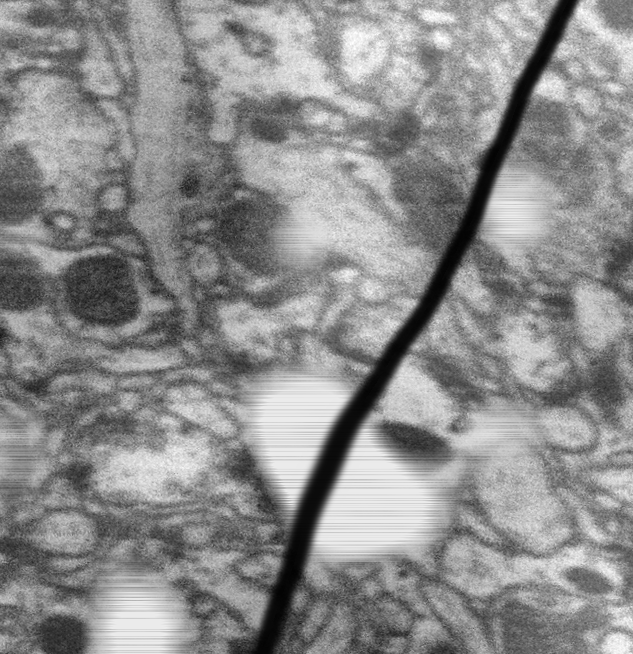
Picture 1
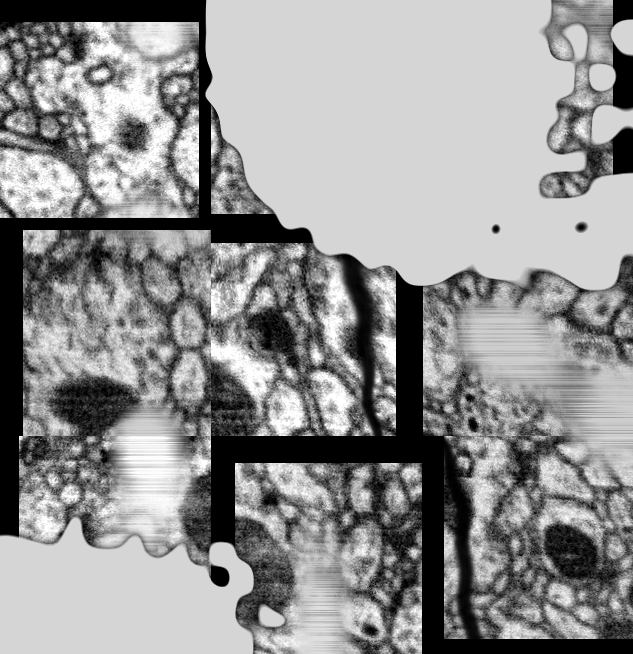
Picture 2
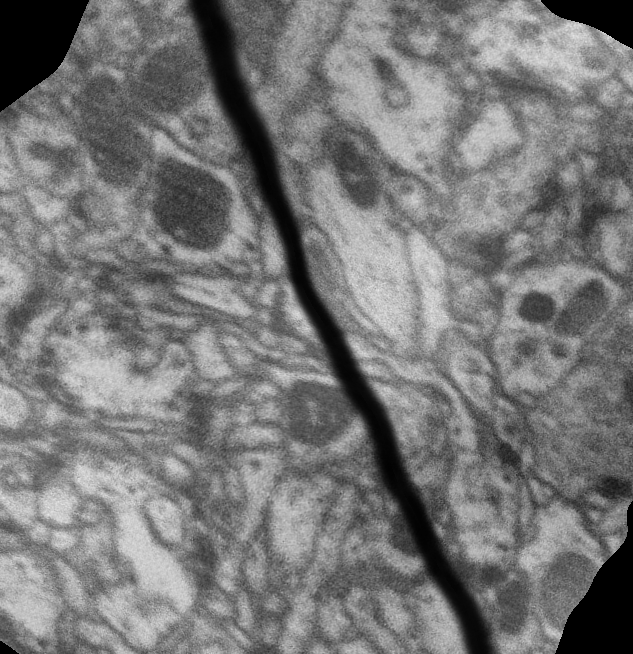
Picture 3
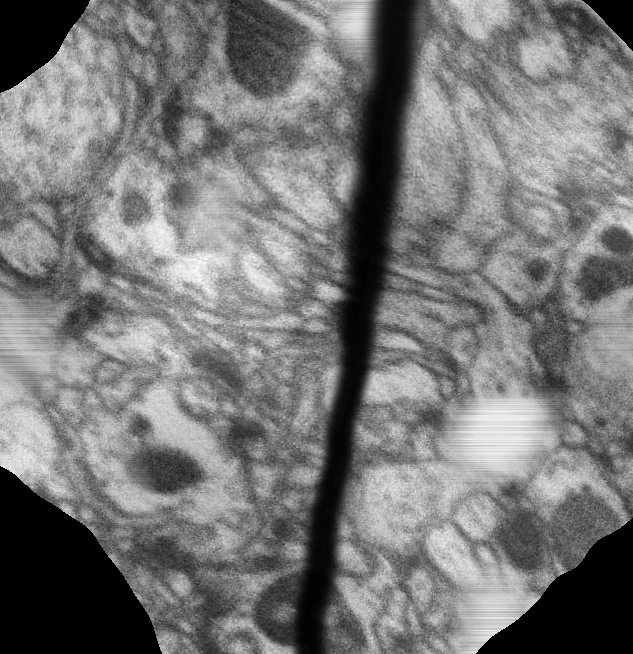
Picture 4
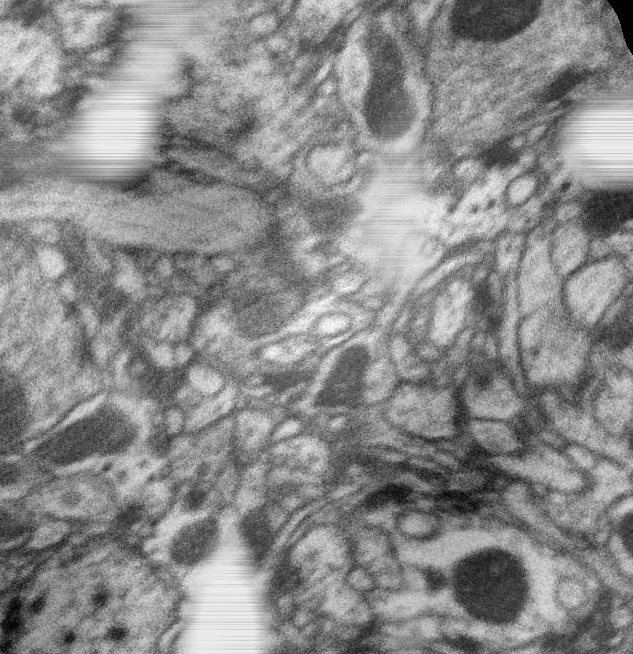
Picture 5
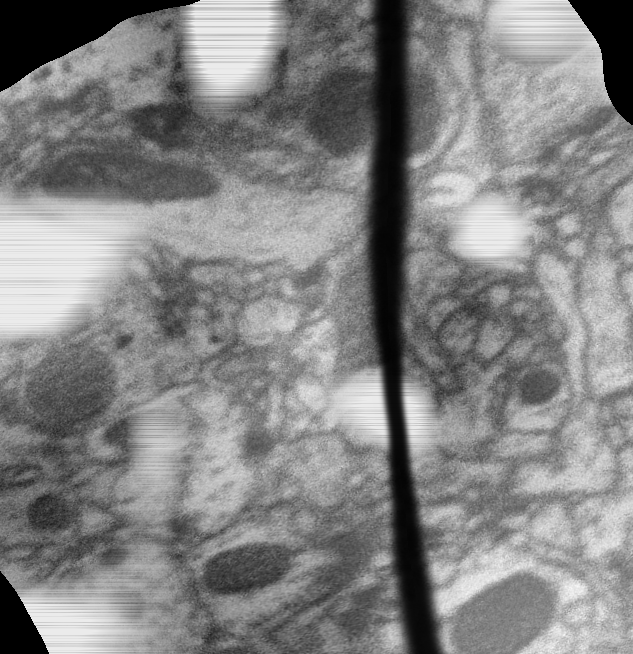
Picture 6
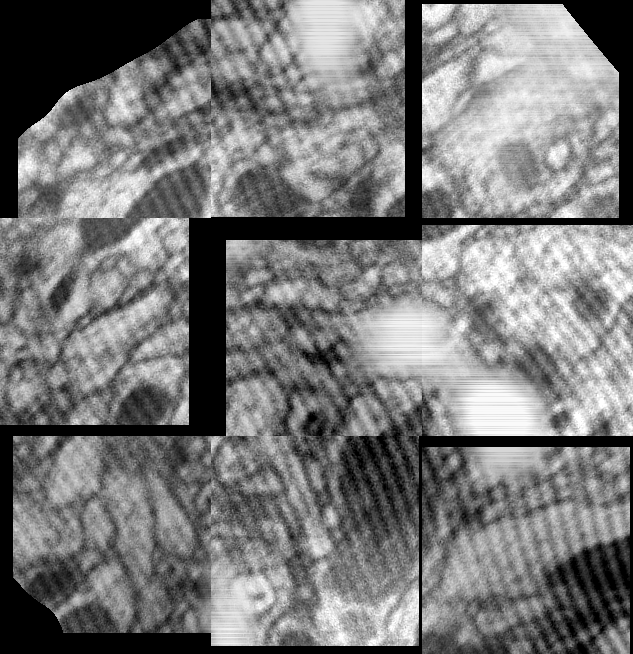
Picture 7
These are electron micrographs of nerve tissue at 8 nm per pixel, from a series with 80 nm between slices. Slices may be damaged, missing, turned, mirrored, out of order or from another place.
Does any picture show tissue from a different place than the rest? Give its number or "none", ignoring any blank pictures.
2

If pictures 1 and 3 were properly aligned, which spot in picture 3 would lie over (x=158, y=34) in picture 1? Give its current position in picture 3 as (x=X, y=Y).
(x=301, y=38)

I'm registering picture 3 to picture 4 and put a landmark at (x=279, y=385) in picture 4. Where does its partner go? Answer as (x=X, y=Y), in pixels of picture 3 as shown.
(x=235, y=497)

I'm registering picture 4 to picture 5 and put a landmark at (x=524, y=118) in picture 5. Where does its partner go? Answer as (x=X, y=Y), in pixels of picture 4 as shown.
(x=591, y=423)

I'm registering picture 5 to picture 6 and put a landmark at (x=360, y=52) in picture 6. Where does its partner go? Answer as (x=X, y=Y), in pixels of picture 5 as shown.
(x=258, y=65)

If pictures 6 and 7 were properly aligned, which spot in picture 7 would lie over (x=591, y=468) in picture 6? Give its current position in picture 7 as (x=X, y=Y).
(x=80, y=344)

